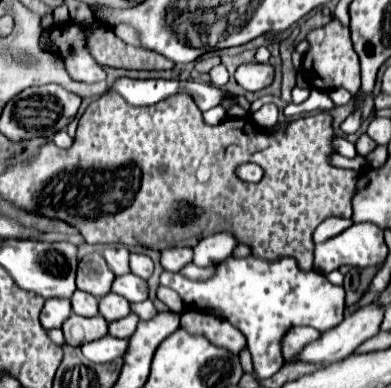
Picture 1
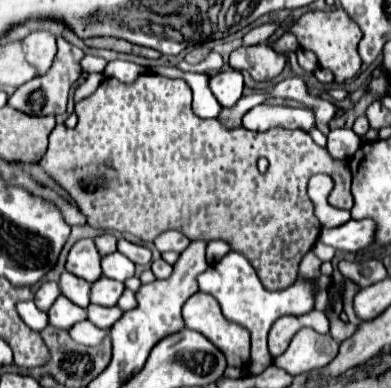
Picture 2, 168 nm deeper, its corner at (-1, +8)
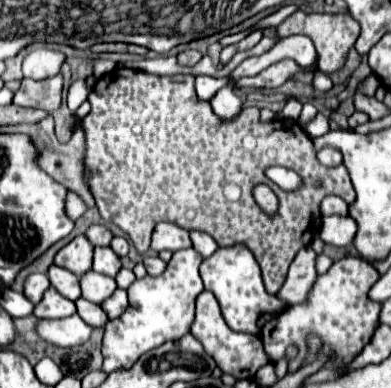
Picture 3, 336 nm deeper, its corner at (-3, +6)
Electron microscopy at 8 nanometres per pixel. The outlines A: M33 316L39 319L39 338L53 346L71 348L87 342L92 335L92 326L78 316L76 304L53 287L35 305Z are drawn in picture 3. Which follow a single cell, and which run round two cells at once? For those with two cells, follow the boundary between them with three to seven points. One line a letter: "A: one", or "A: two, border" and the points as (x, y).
A: two, border (77, 313), (60, 319), (39, 320)

